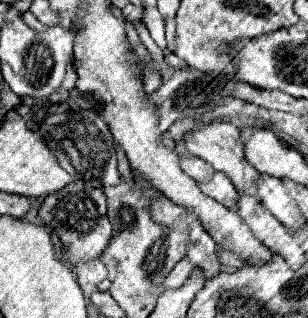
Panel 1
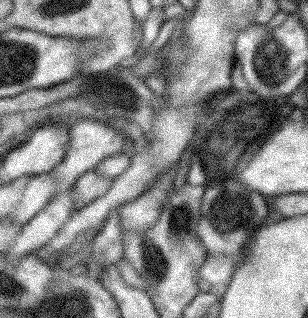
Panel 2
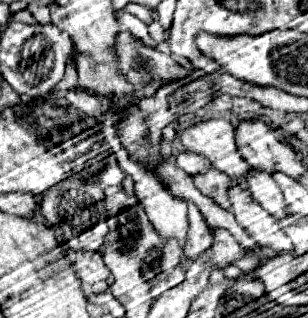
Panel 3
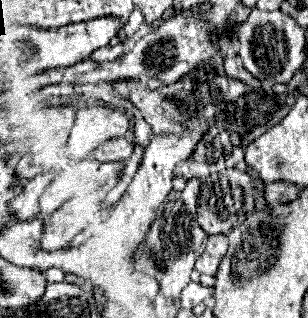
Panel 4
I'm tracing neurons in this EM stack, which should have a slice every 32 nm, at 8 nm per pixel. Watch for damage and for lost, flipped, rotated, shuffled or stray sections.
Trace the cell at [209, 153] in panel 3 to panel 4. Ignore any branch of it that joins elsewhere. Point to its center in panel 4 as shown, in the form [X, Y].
[94, 124]

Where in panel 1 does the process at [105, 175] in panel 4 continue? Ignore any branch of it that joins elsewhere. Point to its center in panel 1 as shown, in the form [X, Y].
[219, 189]

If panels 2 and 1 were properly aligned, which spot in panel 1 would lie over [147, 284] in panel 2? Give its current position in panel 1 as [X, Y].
[160, 284]

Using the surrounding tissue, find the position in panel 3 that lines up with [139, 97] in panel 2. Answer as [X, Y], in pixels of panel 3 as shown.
[168, 97]

